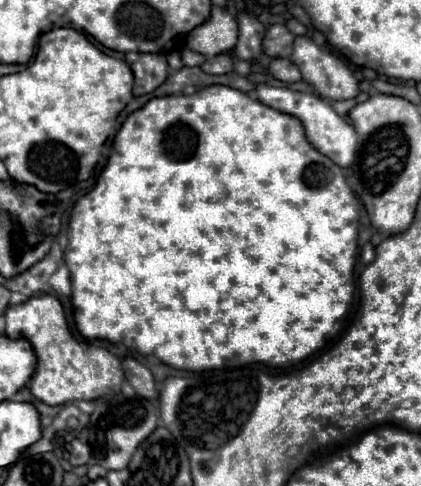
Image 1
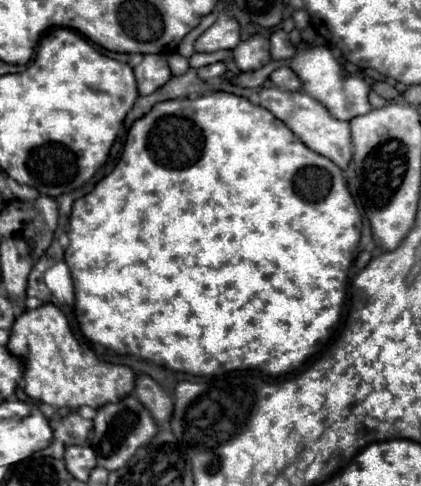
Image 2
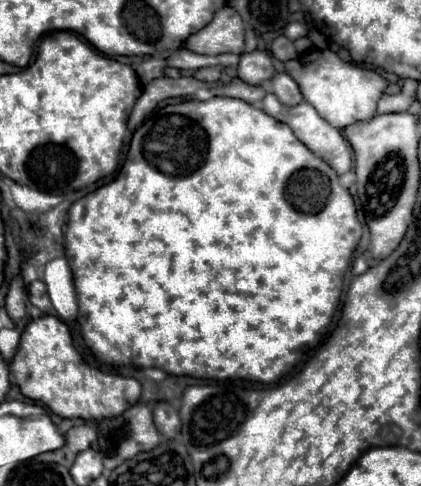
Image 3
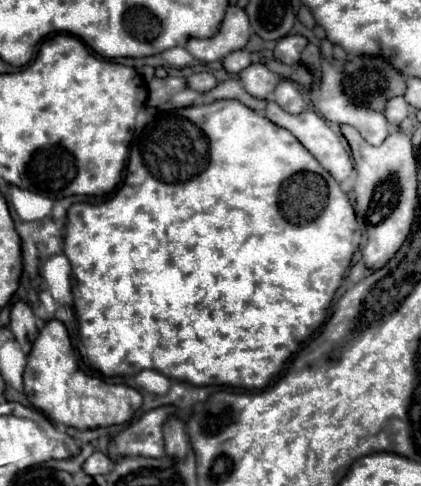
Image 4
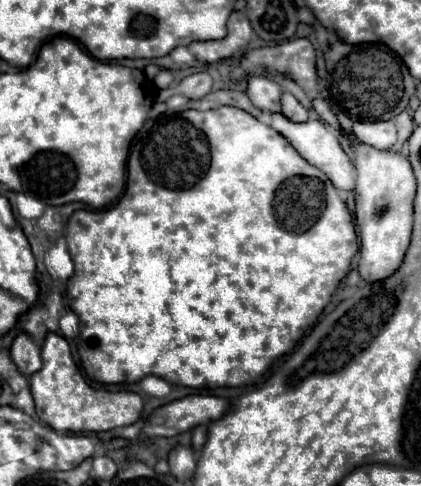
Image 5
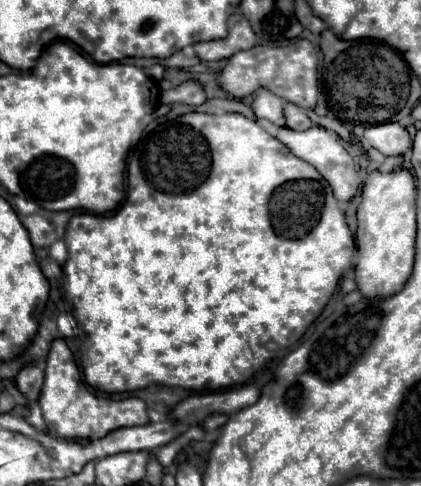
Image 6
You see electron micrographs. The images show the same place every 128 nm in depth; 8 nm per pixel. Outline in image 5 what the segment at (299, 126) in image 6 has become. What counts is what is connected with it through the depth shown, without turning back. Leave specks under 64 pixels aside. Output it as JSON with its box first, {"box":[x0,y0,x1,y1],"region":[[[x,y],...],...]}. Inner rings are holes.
{"box":[282,92,310,122],"region":[[[290,92],[282,94],[282,114],[288,116],[288,120],[296,120],[296,122],[304,122],[310,118],[310,112]]]}

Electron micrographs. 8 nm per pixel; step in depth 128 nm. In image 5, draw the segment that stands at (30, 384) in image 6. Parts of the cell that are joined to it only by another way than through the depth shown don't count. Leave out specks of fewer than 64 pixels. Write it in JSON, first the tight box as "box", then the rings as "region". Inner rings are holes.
{"box":[12,334,42,378],"region":[[[26,334],[18,336],[12,344],[12,362],[16,364],[18,372],[22,372],[26,378],[30,378],[34,372],[38,372],[42,368],[42,360],[40,360],[40,344],[32,338],[28,338]]]}

